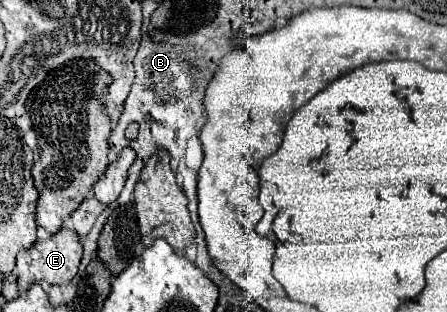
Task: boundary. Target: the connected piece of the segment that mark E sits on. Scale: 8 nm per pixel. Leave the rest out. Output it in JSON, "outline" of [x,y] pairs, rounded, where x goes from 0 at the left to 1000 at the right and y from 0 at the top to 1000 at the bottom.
{"outline":[[[136,734],[101,772],[83,772],[65,804],[47,804],[38,817],[38,907],[51,933],[60,933],[74,907],[105,901],[110,913],[150,913],[168,881],[181,837],[186,792],[177,779],[177,753],[159,734]]]}

